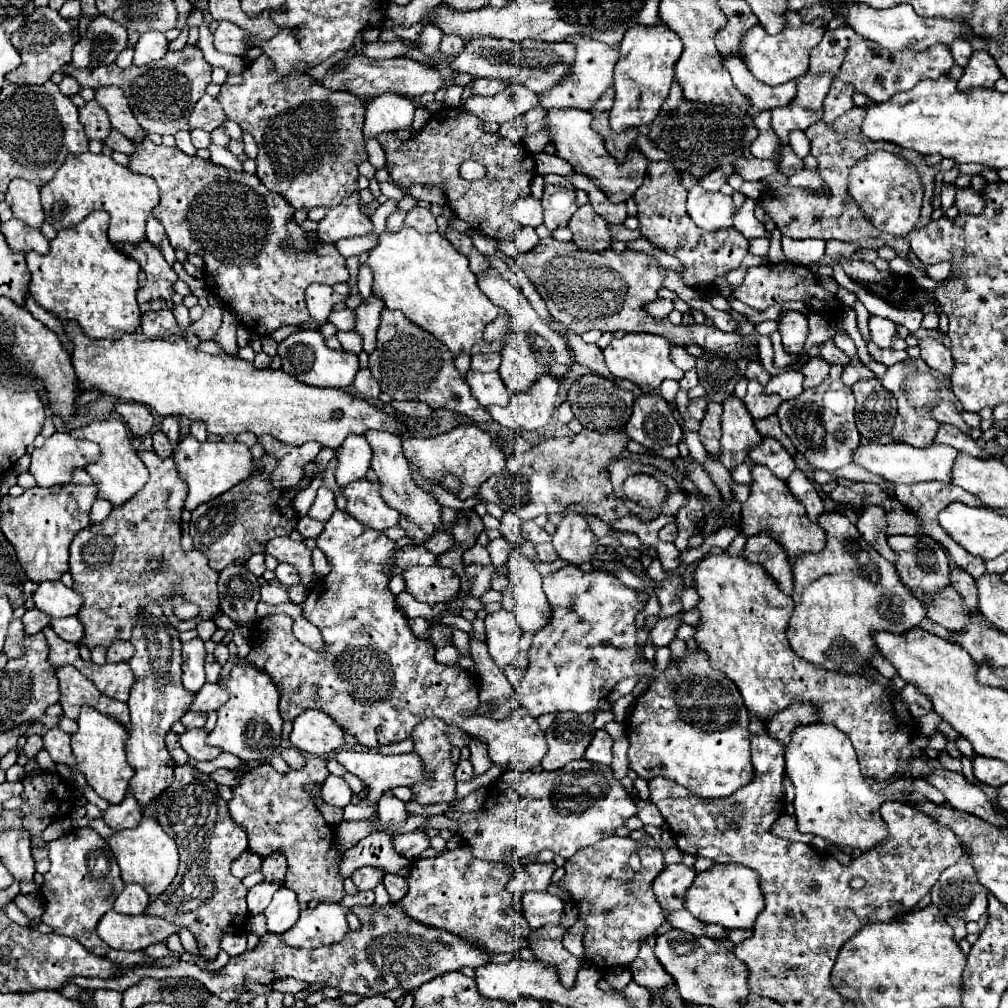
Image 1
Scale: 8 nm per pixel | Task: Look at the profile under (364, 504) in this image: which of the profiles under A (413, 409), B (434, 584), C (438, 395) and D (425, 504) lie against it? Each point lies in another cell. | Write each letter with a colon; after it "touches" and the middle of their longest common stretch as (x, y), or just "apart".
A: apart
B: apart
C: apart
D: touches (385, 499)

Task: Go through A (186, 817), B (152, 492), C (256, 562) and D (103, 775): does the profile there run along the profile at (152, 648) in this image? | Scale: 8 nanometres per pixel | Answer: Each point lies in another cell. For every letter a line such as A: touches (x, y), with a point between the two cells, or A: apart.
A: touches (161, 792)
B: touches (164, 613)
C: apart
D: touches (127, 759)

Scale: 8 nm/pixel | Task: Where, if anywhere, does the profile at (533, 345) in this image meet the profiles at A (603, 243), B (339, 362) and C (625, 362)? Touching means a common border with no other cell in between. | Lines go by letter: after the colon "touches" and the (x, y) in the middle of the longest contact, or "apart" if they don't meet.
A: apart
B: apart
C: apart

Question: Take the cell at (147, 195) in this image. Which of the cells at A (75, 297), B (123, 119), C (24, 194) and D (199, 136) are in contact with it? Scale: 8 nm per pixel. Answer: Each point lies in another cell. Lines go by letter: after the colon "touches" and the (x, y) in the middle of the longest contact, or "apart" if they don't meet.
A: touches (107, 227)
B: apart
C: touches (41, 204)
D: apart

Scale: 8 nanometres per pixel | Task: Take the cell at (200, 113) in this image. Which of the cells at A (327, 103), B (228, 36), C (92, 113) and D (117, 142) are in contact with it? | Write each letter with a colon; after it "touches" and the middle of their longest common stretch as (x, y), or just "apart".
A: touches (221, 107)
B: apart
C: apart
D: apart

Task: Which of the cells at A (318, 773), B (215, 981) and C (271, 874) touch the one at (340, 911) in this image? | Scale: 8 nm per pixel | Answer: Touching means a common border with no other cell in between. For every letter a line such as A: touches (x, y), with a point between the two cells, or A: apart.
A: touches (330, 901)
B: touches (309, 947)
C: apart

